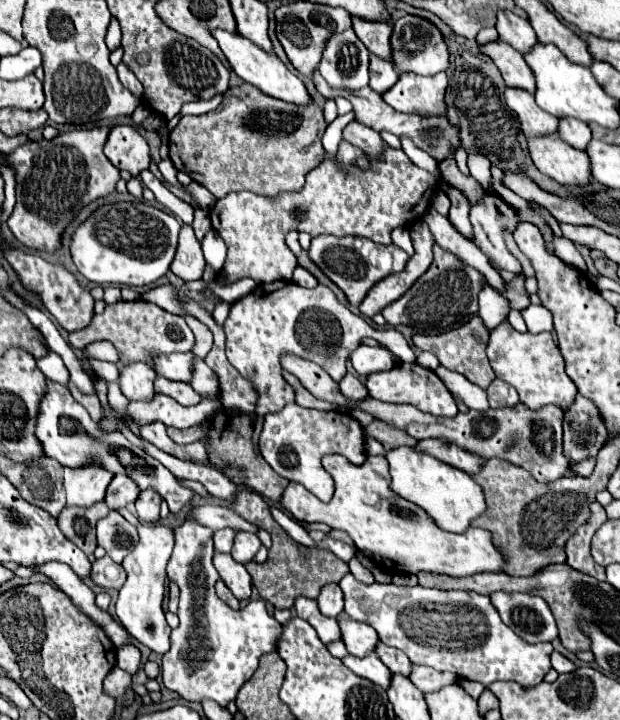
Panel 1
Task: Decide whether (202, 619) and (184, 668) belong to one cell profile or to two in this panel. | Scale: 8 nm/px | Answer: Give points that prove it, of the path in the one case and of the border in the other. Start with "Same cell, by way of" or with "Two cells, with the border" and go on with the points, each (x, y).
Same cell, by way of (196, 644)

